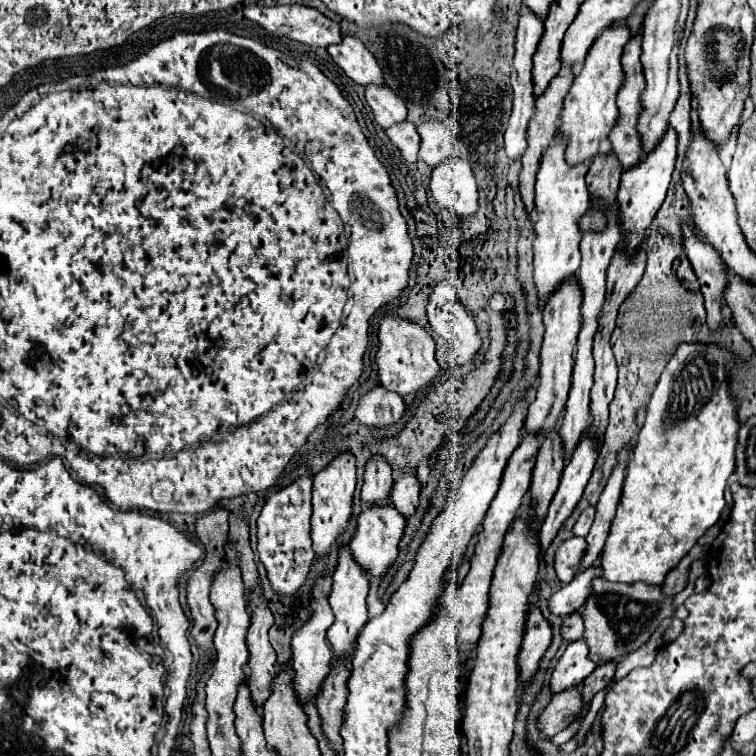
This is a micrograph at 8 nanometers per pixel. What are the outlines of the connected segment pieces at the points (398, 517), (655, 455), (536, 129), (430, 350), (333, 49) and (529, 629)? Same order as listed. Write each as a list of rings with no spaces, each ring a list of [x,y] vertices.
[[[391,501],[379,503],[379,505],[363,503],[349,547],[355,559],[361,561],[361,565],[369,573],[369,579],[379,579],[389,569],[393,559],[397,557],[397,543],[403,535],[403,527],[405,527],[405,517],[397,511],[397,507]]]
[[[683,343],[669,359],[651,395],[647,419],[639,433],[637,445],[627,461],[621,499],[601,553],[605,579],[627,585],[637,581],[663,585],[665,575],[677,567],[697,539],[719,521],[719,515],[725,509],[723,491],[729,475],[735,469],[735,445],[739,433],[739,421],[735,417],[737,407],[725,385],[731,367],[733,357],[717,345]]]
[[[565,65],[561,67],[561,71],[551,79],[547,91],[537,99],[537,113],[533,115],[533,121],[529,121],[529,127],[527,127],[527,149],[525,153],[521,155],[521,171],[519,171],[519,193],[521,193],[521,199],[525,203],[525,213],[531,217],[531,211],[533,211],[533,185],[535,185],[535,175],[539,171],[539,163],[541,163],[541,157],[543,153],[547,151],[547,147],[553,143],[553,137],[557,133],[557,119],[559,119],[559,113],[561,113],[561,105],[563,105],[563,99],[573,83],[573,77],[575,77],[575,69]]]
[[[383,315],[377,335],[379,349],[375,353],[375,363],[379,367],[379,381],[381,385],[385,385],[385,389],[407,395],[425,387],[439,373],[441,367],[435,361],[435,341],[421,325],[403,317]]]
[[[343,35],[343,41],[337,45],[327,47],[331,59],[359,85],[381,85],[383,73],[375,61],[375,57],[369,53],[365,43],[357,37]]]
[[[531,605],[531,611],[527,615],[525,641],[521,645],[521,657],[519,657],[523,685],[527,685],[537,673],[539,659],[545,655],[549,643],[551,643],[551,625],[545,621],[541,611],[535,605]]]

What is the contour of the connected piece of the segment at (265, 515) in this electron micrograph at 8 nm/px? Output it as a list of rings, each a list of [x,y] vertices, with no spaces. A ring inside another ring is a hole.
[[[301,475],[291,485],[275,491],[263,505],[257,517],[257,551],[267,569],[273,591],[279,595],[293,595],[311,569],[315,551],[311,549],[309,521],[311,521],[311,475]]]

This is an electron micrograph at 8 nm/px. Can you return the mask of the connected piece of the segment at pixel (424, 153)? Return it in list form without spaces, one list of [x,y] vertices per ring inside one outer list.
[[[435,119],[421,121],[417,123],[417,133],[421,137],[419,159],[429,163],[431,167],[439,165],[441,161],[445,161],[445,157],[453,155],[453,137],[445,123]]]

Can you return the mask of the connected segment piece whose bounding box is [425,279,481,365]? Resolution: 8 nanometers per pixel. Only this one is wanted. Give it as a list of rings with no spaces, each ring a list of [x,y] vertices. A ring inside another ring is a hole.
[[[439,281],[435,287],[431,287],[431,293],[427,297],[427,319],[433,327],[433,331],[447,341],[447,345],[451,347],[453,355],[455,355],[455,363],[457,365],[467,365],[471,363],[473,355],[481,349],[481,339],[477,335],[477,327],[475,327],[475,321],[473,317],[467,315],[465,307],[461,305],[459,297],[457,297],[457,291],[455,291],[455,285],[451,285],[449,281]]]

